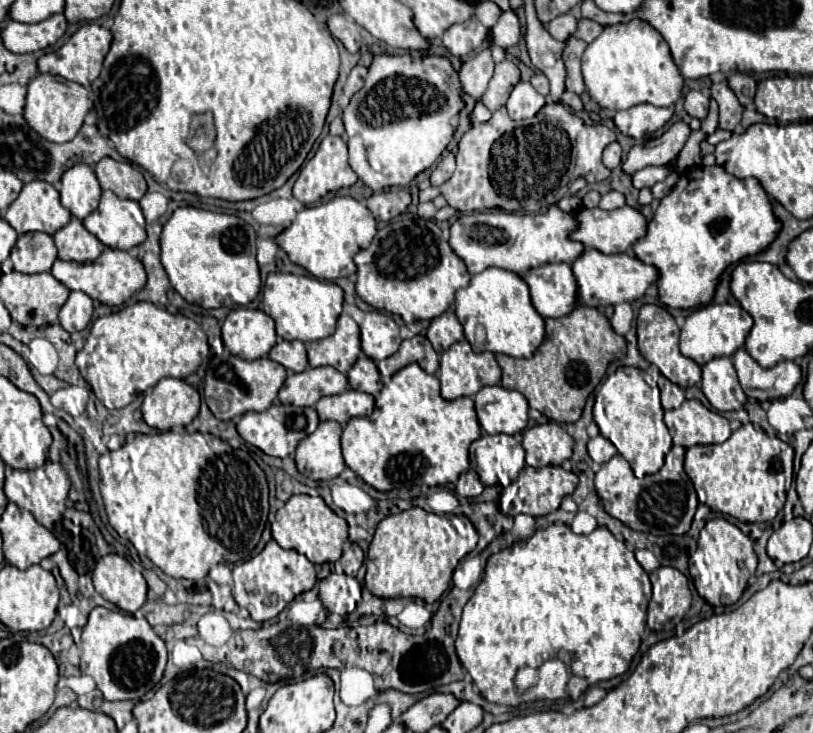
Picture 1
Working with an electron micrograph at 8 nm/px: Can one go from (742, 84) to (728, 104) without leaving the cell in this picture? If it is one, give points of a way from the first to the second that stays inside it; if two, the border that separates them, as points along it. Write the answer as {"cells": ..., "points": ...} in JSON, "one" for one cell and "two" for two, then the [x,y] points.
{"cells":"two","points":[[726,77],[729,87],[731,87],[731,89],[735,92],[735,95],[737,96],[740,105],[744,106]]}

